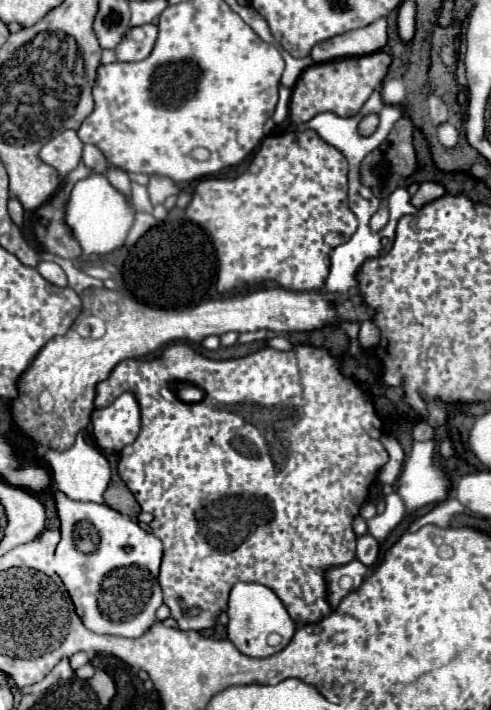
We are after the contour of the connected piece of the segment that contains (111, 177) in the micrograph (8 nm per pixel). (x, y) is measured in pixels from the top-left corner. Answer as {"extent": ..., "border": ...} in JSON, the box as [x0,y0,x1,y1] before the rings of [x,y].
{"extent":[105,168,131,202],"border":[[[109,168],[109,172],[107,172],[105,176],[107,176],[109,184],[111,184],[115,190],[119,190],[119,192],[131,202],[131,180],[129,180],[127,172],[123,172],[123,170],[119,170],[119,168]]]}

